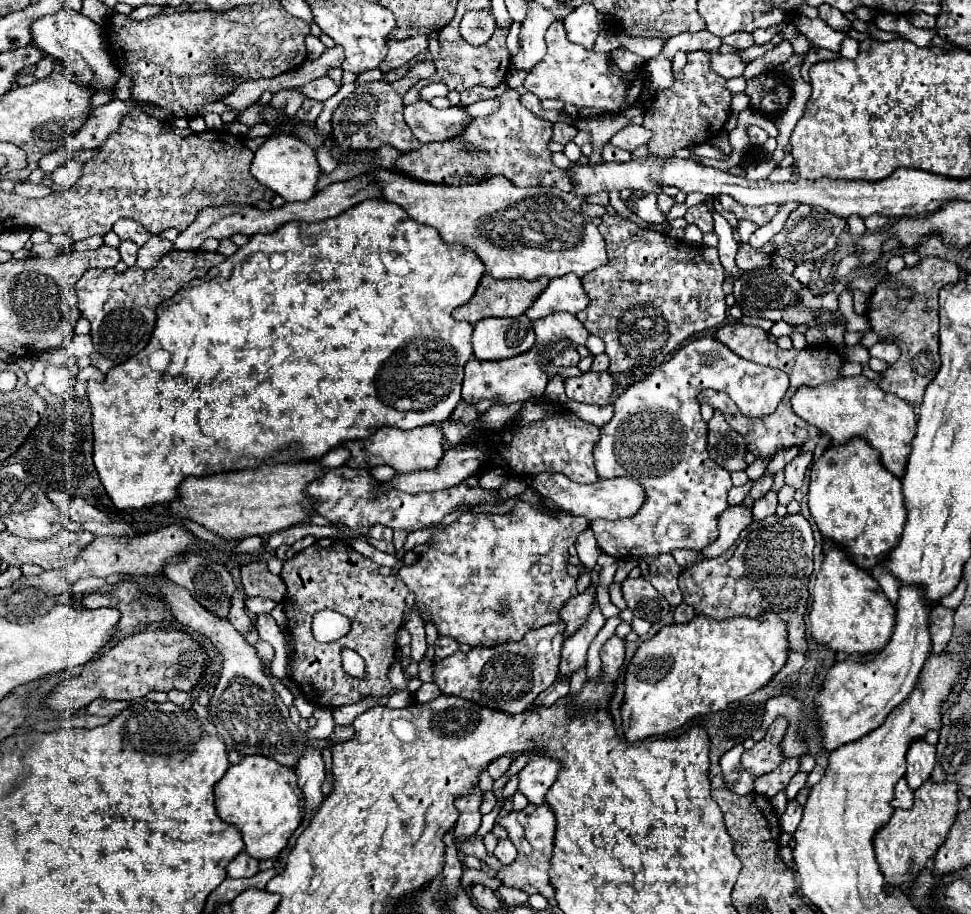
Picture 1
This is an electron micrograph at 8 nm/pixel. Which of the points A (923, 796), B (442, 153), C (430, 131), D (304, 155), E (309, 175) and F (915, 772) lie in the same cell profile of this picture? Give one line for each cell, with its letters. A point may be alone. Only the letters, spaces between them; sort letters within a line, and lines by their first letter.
A
B
C
D E
F

